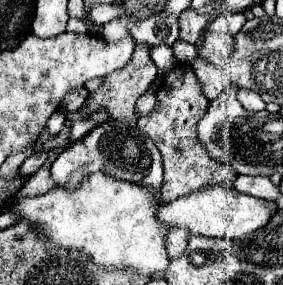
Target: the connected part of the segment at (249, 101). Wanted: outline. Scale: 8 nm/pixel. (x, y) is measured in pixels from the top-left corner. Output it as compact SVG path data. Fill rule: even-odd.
M238 90L238 100L246 110L262 110L266 108L264 100L260 96L256 96L256 92L248 92L248 90Z

